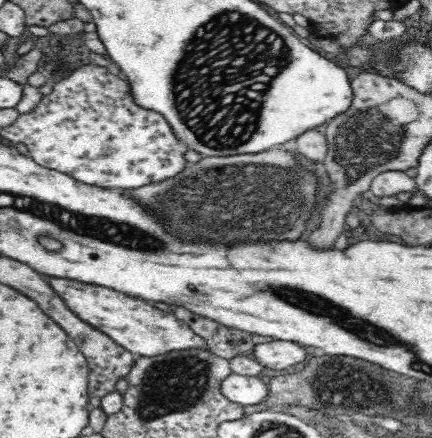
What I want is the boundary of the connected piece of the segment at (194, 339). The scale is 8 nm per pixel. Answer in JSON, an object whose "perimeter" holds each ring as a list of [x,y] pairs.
{"perimeter":[[[44,277],[48,283],[52,283],[52,289],[68,303],[68,307],[90,327],[98,329],[106,337],[110,337],[118,347],[124,347],[130,355],[136,359],[156,359],[158,355],[170,353],[170,351],[186,351],[186,349],[204,349],[210,351],[206,345],[206,339],[198,337],[186,321],[176,319],[174,315],[160,311],[152,305],[148,305],[142,299],[134,299],[122,291],[114,291],[108,287],[96,287],[96,285],[84,285],[70,279],[56,279],[56,277]]]}

